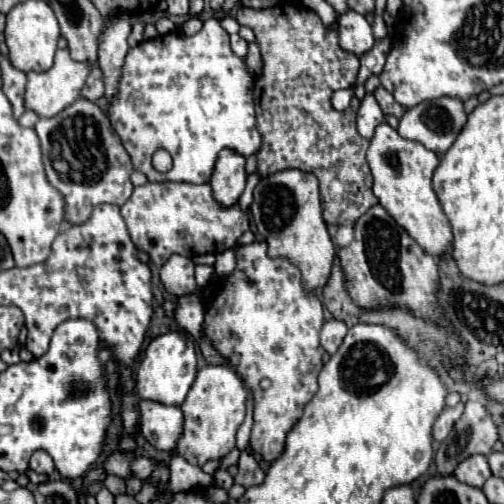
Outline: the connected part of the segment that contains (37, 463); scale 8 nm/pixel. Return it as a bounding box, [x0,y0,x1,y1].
[29,450,55,474]

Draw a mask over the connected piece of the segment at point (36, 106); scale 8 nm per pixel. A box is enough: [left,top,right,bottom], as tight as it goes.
[25,48,91,118]

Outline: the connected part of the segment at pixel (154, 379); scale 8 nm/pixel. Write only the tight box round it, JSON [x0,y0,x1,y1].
[135,332,197,406]

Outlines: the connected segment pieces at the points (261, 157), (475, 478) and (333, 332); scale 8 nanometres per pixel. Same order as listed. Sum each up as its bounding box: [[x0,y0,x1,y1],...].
[[237,2,379,226],[455,454,491,488],[319,318,347,354]]

